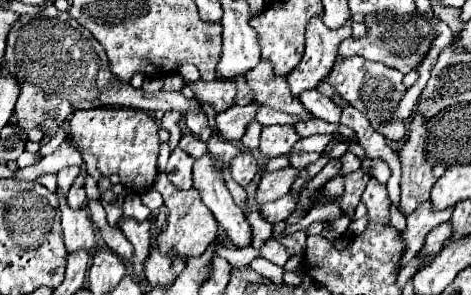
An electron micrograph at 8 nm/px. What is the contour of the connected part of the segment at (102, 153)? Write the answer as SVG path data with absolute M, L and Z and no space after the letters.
M98 107L88 111L76 111L70 121L70 133L72 133L72 145L78 151L88 151L98 157L98 169L104 177L110 177L114 173L120 175L120 181L124 185L152 185L158 171L156 171L156 159L158 159L158 131L160 125L152 119L150 113L140 109L126 109L126 107Z

